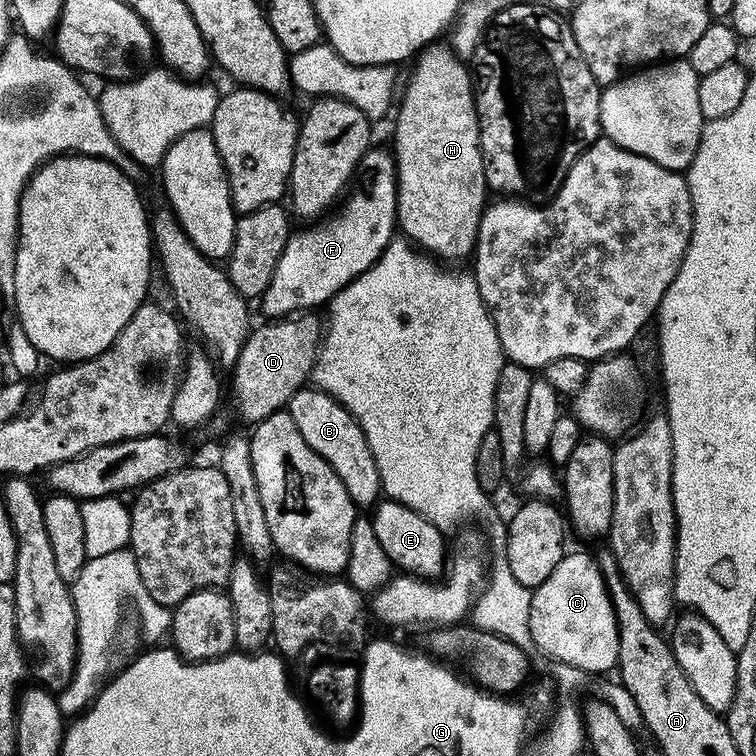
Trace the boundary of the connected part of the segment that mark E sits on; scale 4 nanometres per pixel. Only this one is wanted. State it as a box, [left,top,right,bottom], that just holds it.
[370,498,450,581]

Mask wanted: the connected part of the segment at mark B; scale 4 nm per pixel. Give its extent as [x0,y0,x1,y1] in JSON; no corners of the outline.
[287,386,381,510]

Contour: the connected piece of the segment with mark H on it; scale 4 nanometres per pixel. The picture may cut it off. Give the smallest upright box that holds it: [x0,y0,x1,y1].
[395,42,490,262]

